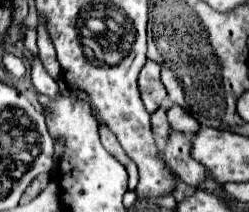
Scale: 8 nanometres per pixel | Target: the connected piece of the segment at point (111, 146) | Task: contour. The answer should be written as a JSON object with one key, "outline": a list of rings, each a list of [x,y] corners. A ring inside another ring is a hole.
{"outline":[[[100,126],[100,138],[102,138],[102,146],[104,146],[112,156],[116,156],[116,160],[128,170],[128,176],[130,176],[130,190],[134,190],[134,188],[136,188],[136,182],[138,182],[138,170],[136,170],[136,164],[126,156],[126,152],[124,152],[122,146],[118,144],[116,136],[112,136],[112,134],[108,132],[108,128]]]}

